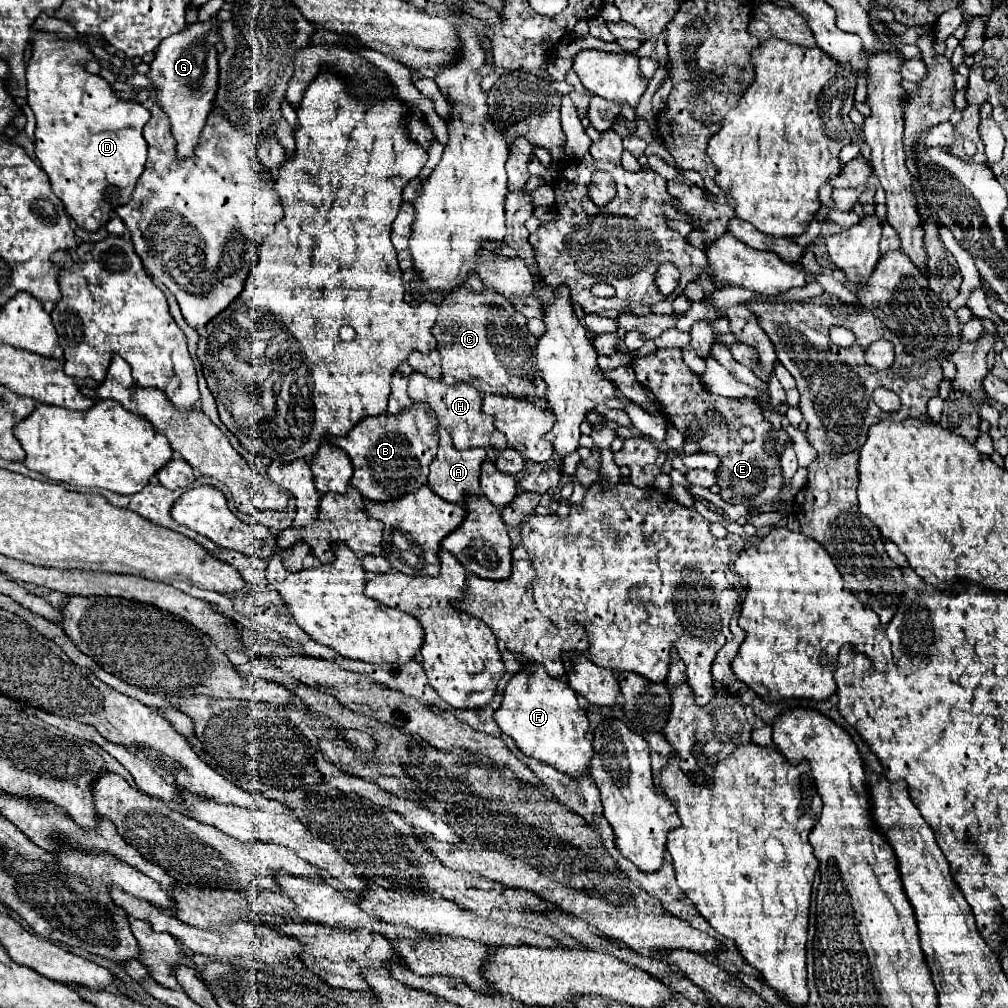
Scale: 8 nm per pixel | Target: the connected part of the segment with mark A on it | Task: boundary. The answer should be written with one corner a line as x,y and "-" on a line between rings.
439,426
439,452
437,458
433,460
433,464
429,466
429,486
431,490
451,502
451,504
465,504
467,496
479,494
479,472
481,472
481,464
485,460
485,450
483,448
471,448
471,450
457,450
451,444
451,436
447,436
447,432

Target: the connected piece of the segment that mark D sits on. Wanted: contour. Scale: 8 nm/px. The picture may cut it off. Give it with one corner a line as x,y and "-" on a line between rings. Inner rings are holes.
37,32
33,38
33,52
27,62
27,104
37,118
35,156
43,172
49,176
51,190
63,202
67,216
79,228
85,232
97,232
111,220
117,206
131,200
131,192
147,160
143,126
151,114
141,104
115,98
111,86
101,76
85,70
89,60
93,60
93,54
75,38
59,40
57,34

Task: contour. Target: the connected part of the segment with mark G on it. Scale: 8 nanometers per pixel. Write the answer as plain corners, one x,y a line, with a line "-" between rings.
219,10
215,18
201,24
191,24
183,32
165,38
155,54
155,60
149,66
147,78
155,86
155,104
159,104
169,116
171,134
177,142
175,154
179,160
187,160
193,156
193,148
199,142
199,134
205,126
205,120
213,110
219,78
215,44
221,40
219,26
229,18
231,12

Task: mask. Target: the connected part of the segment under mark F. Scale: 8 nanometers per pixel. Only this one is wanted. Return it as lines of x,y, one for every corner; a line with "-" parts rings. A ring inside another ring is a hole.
539,664
533,674
519,672
511,678
505,688
503,702
499,710
495,710
495,720
525,756
553,766
571,778
585,774
593,760
593,746
587,740
589,720
587,712
579,706
577,694
563,680
551,678

